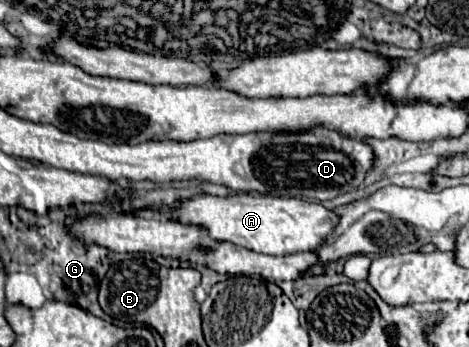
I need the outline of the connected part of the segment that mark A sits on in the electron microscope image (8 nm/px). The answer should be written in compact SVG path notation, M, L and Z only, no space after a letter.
M202 194L198 198L186 200L180 204L178 210L168 210L168 216L180 220L180 222L192 222L194 226L206 226L210 236L218 242L226 240L236 246L244 246L254 252L262 254L272 254L272 256L286 256L286 254L296 254L296 252L314 252L318 250L324 240L332 234L332 230L338 224L338 214L334 210L324 208L322 204L314 204L302 198L278 198L278 196L268 196L268 194L232 194L228 198L220 196L210 196Z

